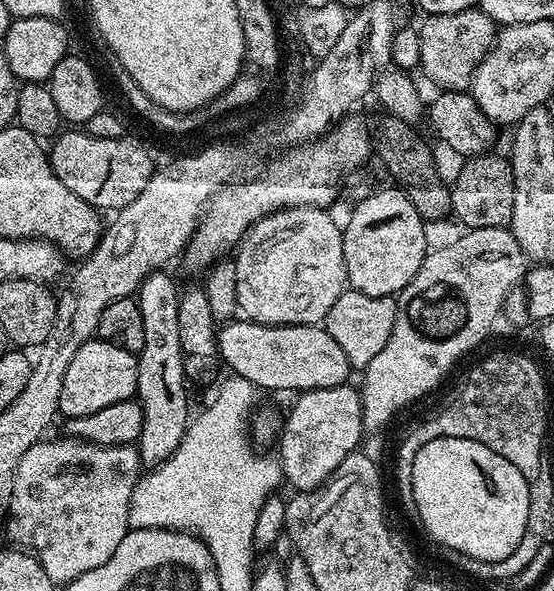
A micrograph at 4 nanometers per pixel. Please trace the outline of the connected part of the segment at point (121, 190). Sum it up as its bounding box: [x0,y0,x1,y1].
[49,131,153,211]

